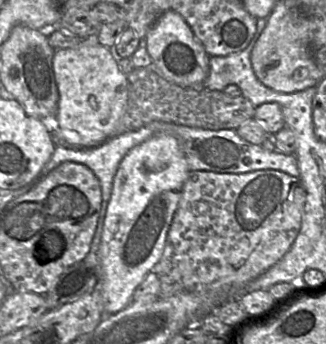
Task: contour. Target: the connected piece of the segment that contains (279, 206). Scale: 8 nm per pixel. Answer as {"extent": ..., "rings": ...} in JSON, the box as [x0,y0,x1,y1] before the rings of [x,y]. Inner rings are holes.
{"extent":[153,170,305,291],"rings":[[[255,170],[241,174],[216,173],[212,171],[189,171],[182,187],[177,209],[167,233],[162,257],[153,268],[153,271],[157,275],[178,272],[184,284],[185,291],[240,289],[241,286],[255,280],[273,267],[290,250],[300,231],[304,202],[305,189],[300,178],[290,176],[278,170]]]}

